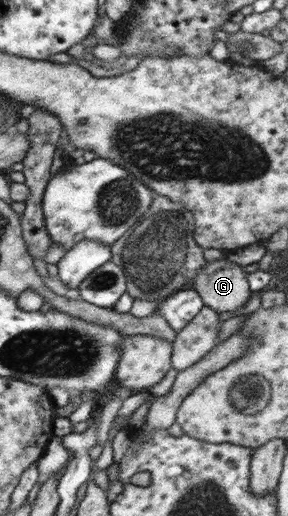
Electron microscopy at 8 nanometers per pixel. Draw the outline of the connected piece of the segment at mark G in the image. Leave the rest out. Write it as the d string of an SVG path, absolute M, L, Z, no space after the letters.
M224 257L207 262L196 273L191 289L198 292L202 303L216 312L235 311L249 297L245 273Z

